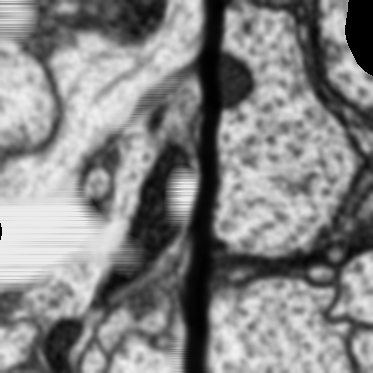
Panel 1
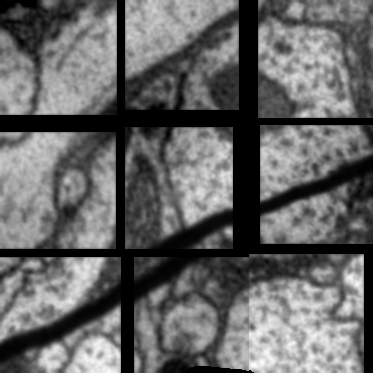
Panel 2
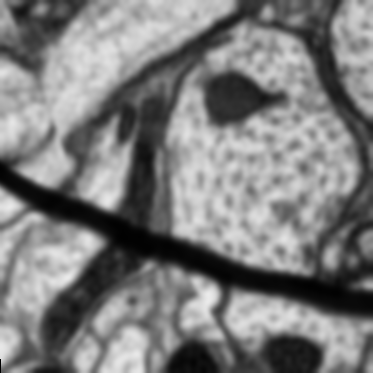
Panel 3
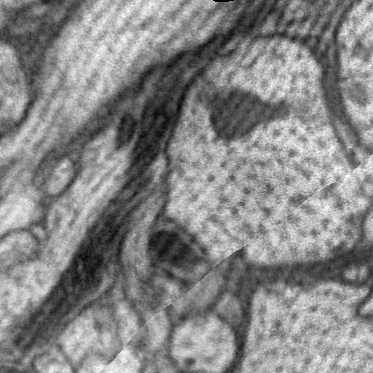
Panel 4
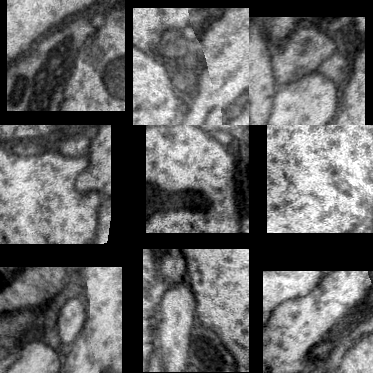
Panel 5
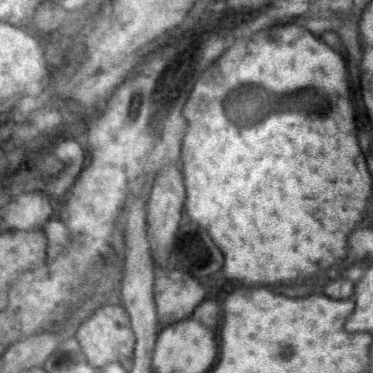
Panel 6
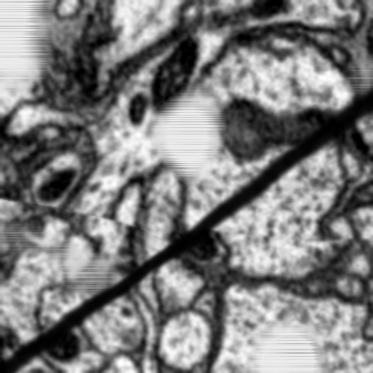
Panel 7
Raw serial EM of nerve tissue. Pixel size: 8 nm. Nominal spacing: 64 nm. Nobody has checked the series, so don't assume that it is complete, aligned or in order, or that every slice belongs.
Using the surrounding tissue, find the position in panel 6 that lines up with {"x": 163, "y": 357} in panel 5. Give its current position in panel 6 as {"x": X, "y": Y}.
{"x": 149, "y": 259}

